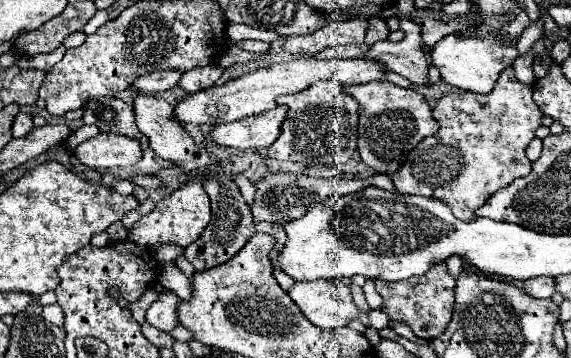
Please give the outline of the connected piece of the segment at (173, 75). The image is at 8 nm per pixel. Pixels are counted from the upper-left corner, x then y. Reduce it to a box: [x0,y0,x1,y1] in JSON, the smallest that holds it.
[133,70,181,94]

